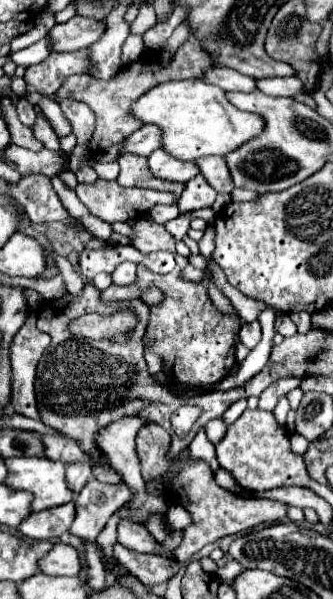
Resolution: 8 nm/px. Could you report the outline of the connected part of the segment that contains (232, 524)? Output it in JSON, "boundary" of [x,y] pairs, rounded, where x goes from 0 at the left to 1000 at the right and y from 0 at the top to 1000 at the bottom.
{"boundary":[[[544,756],[532,763],[532,773],[550,773],[538,790],[514,800],[508,826],[526,840],[550,843],[562,856],[574,860],[577,873],[550,886],[550,902],[532,913],[532,937],[562,940],[574,927],[598,923],[616,910],[640,907],[676,893],[724,890],[736,883],[790,876],[790,873],[826,873],[844,870],[862,860],[862,850],[838,836],[814,833],[772,833],[772,830],[724,830],[712,823],[676,820],[646,806],[640,786],[616,770],[574,766],[562,756]]]}

